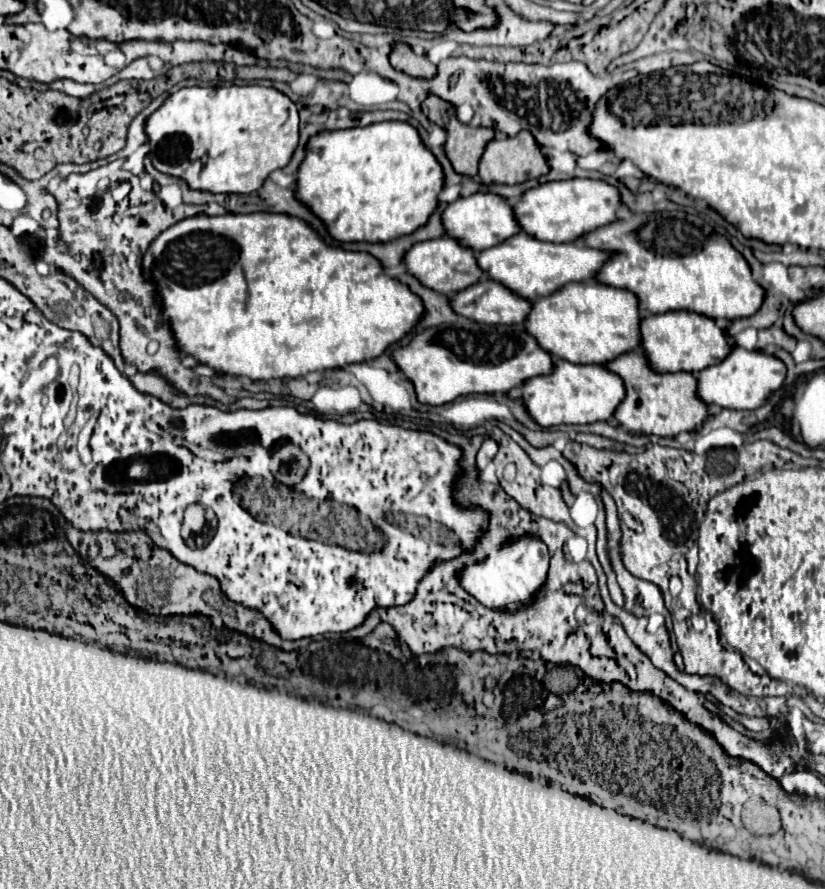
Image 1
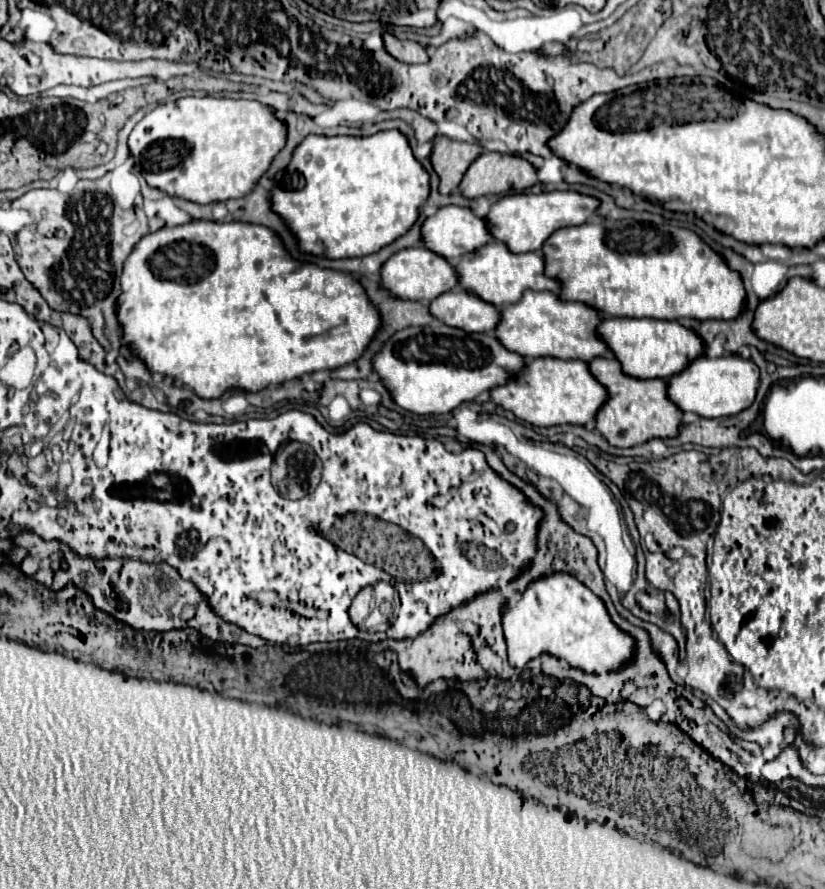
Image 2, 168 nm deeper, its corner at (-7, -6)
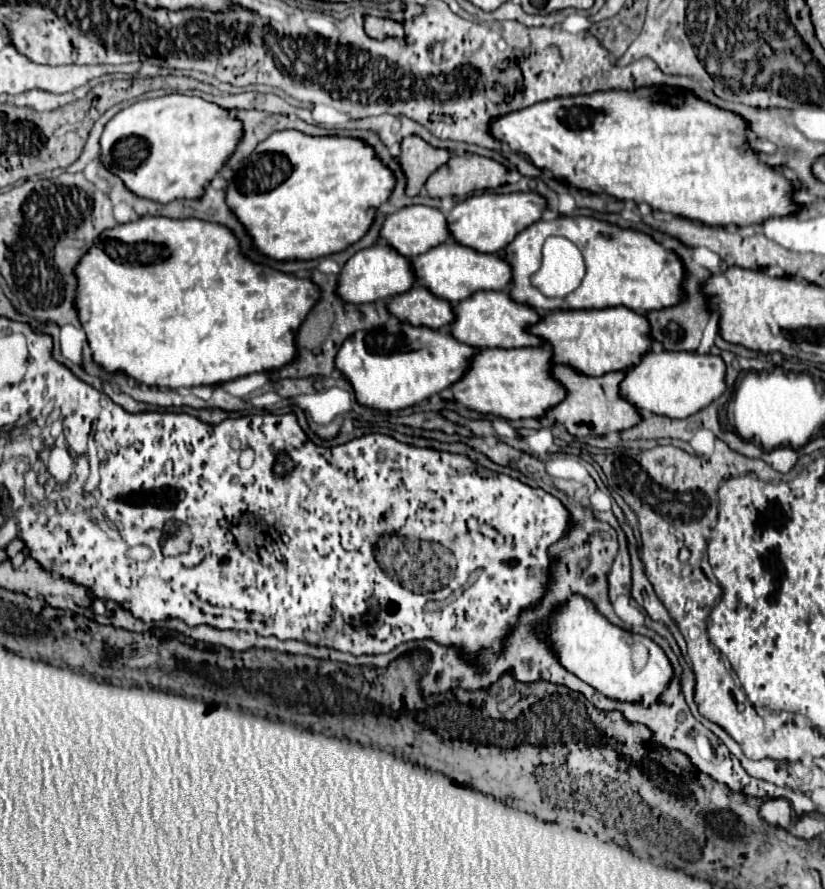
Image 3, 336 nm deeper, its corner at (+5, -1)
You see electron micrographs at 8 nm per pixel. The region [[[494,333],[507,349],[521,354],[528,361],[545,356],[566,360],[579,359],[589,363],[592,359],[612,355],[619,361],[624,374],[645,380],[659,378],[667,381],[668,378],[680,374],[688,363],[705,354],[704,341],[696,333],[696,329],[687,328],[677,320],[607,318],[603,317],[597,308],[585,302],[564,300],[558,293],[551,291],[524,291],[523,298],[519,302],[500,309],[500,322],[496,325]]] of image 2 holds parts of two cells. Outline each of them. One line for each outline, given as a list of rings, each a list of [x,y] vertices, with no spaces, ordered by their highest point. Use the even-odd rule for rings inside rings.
[[[527,290],[519,302],[500,309],[500,322],[494,333],[507,349],[521,354],[528,361],[545,356],[589,363],[592,359],[612,355],[597,332],[603,320],[601,311],[585,302],[564,300],[551,291]]]
[[[607,318],[597,327],[605,345],[611,349],[612,356],[619,361],[624,374],[633,378],[668,380],[688,363],[705,354],[704,341],[696,329],[687,328],[677,320],[659,321],[653,318]]]

